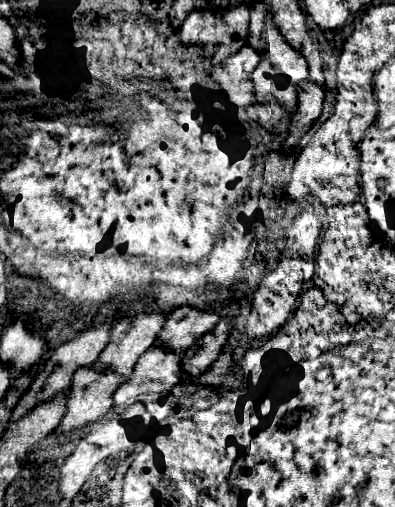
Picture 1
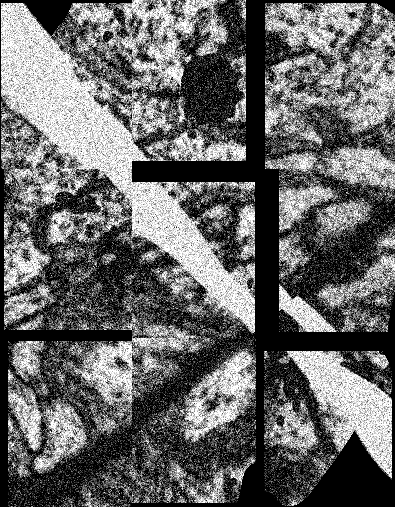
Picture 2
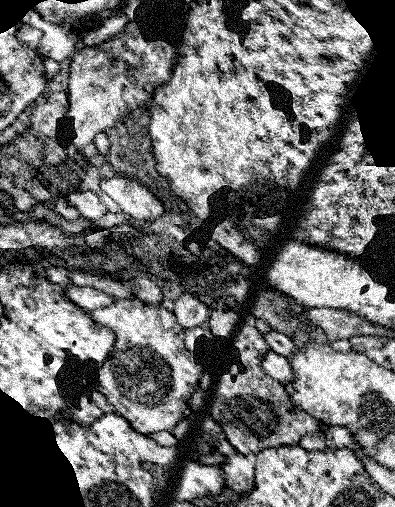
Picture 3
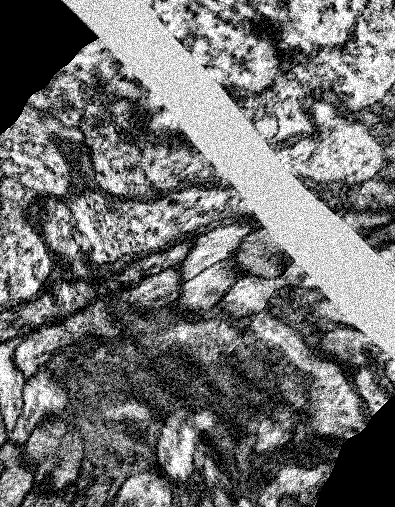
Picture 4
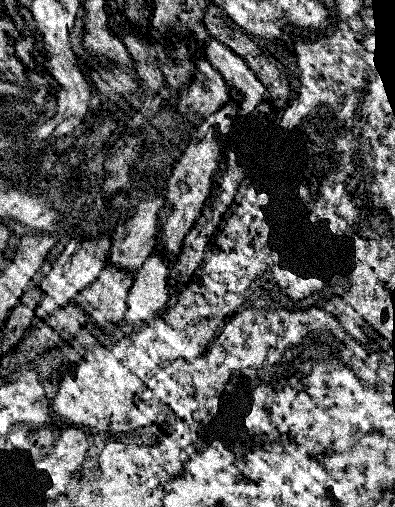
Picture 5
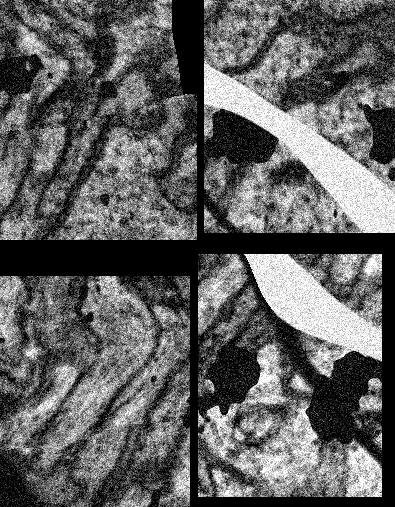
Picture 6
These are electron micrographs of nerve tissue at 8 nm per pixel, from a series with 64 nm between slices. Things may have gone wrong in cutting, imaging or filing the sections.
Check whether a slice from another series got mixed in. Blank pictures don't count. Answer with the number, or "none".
3

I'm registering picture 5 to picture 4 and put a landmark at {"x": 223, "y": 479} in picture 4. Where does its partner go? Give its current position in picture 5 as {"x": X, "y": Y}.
{"x": 14, "y": 83}

